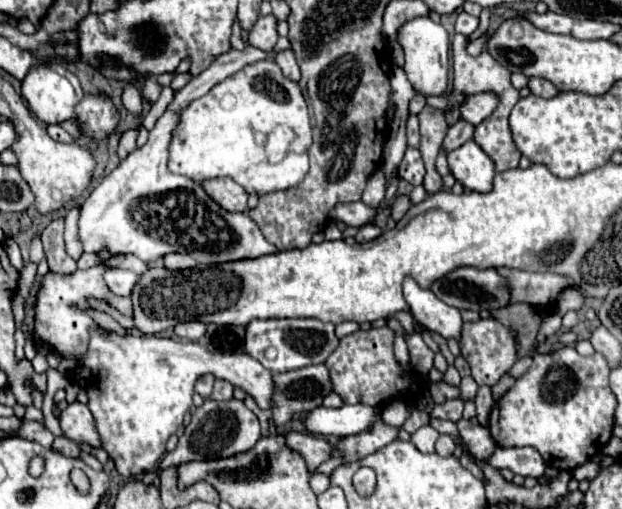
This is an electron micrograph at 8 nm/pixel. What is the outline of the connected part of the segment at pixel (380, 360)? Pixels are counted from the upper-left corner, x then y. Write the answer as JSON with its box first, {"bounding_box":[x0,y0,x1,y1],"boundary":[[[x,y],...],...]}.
{"bounding_box":[326,327,418,409],"boundary":[[[388,327],[358,331],[340,339],[338,349],[328,357],[326,367],[330,369],[334,391],[344,399],[344,403],[362,403],[382,409],[390,393],[418,391],[418,383],[416,383],[418,379],[412,379],[412,373],[404,371],[400,363],[394,359],[392,343],[394,343],[394,333]]]}

